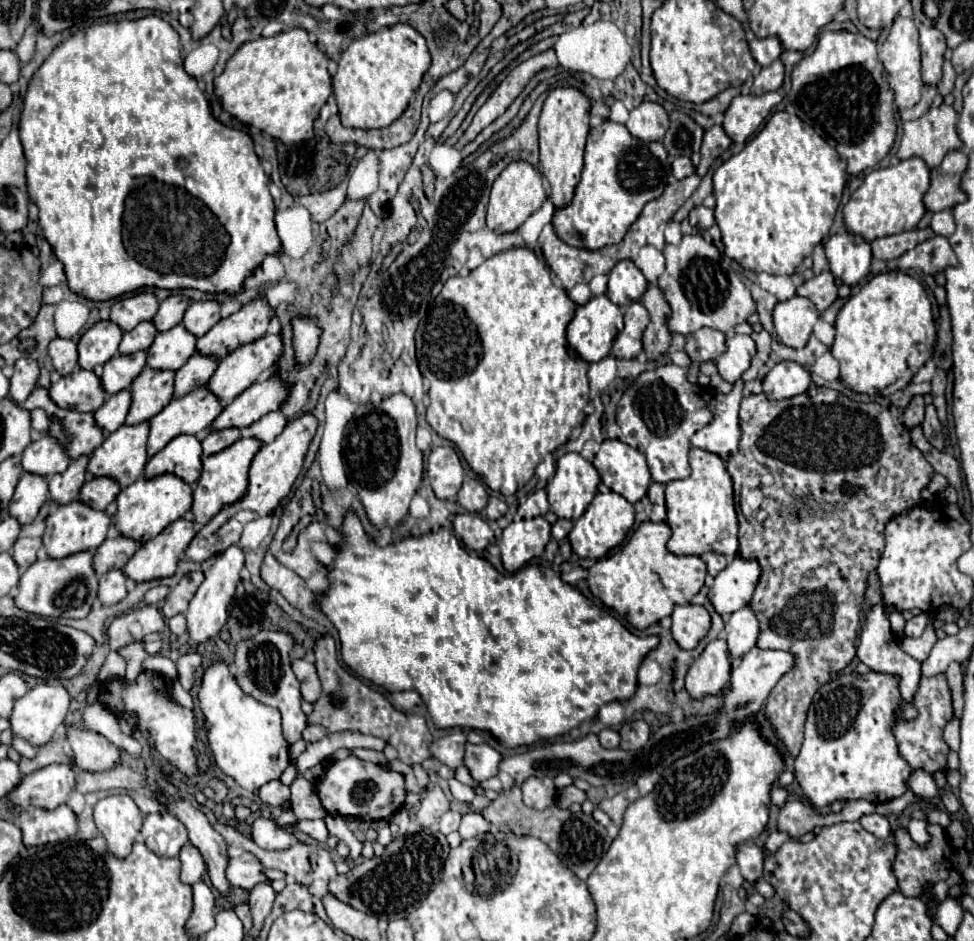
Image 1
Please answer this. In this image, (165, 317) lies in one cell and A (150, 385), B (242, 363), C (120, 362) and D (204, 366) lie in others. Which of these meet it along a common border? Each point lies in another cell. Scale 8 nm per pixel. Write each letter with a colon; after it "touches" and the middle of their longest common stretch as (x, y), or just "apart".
A: apart
B: apart
C: apart
D: apart

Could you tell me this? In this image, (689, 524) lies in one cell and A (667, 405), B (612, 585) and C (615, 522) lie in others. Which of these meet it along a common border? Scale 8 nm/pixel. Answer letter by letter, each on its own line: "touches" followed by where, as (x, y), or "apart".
A: touches (689, 473)
B: touches (673, 552)
C: apart

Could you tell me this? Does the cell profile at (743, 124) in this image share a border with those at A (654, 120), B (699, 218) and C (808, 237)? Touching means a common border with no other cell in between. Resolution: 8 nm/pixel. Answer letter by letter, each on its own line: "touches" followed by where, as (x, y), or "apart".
A: apart
B: apart
C: touches (750, 138)

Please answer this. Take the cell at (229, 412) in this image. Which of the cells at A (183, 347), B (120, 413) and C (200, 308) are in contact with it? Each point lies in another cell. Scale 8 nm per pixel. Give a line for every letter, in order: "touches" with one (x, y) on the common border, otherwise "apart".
A: apart
B: apart
C: apart

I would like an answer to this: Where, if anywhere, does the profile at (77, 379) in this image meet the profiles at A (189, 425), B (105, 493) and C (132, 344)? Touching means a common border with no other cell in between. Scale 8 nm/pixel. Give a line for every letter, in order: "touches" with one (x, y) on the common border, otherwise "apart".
A: apart
B: apart
C: apart

